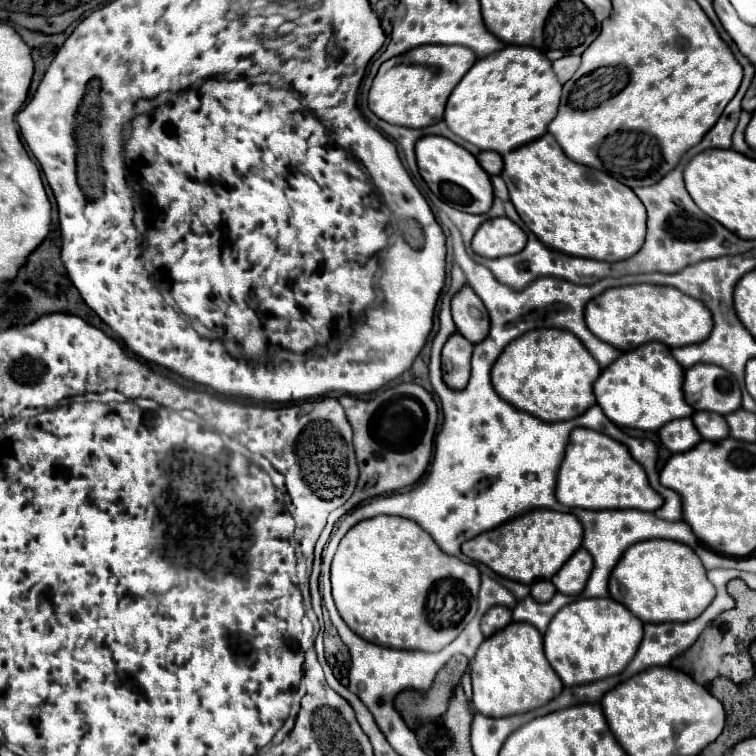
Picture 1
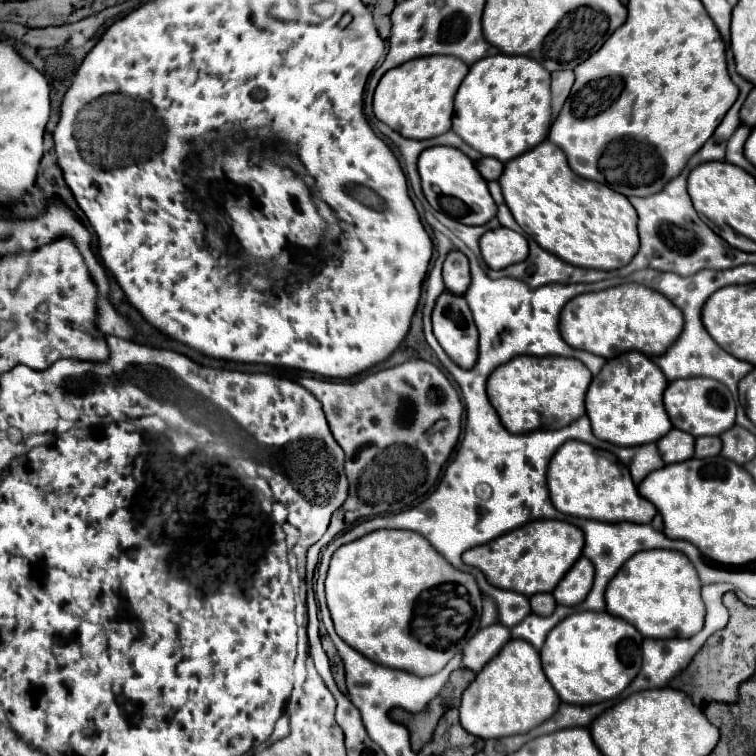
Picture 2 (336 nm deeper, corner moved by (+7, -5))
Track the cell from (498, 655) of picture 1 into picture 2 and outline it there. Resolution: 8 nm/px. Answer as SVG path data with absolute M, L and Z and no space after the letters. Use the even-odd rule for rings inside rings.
M509 640L463 692L461 726L483 740L525 734L549 720L559 704L557 692L543 674L539 652L525 640Z

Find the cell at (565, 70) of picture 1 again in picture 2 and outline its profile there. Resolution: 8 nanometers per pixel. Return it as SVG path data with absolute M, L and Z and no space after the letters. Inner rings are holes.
M561 70L561 72L553 72L551 74L553 82L551 82L551 94L553 94L553 120L557 118L561 106L565 104L569 92L571 92L571 86L575 82L575 76L573 76L573 70Z

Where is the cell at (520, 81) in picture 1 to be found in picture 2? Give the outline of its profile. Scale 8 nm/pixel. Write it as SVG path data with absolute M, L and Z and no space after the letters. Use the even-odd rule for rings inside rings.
M497 54L475 62L455 96L453 132L483 156L507 162L547 138L551 74L533 58Z

